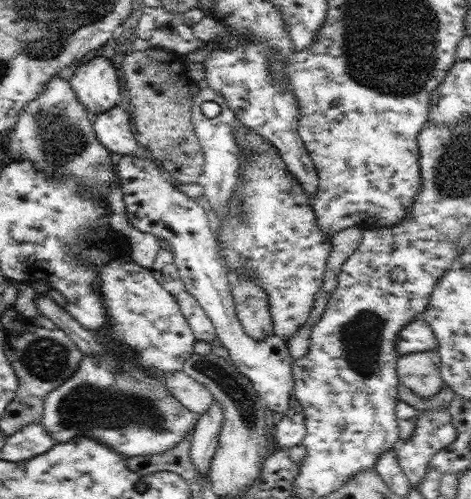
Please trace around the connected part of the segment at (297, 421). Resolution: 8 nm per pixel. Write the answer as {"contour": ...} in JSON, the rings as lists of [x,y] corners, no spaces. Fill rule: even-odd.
{"contour":[[[291,395],[285,417],[275,426],[275,435],[272,439],[279,443],[279,448],[288,449],[301,445],[306,436],[307,428],[303,408]]]}

